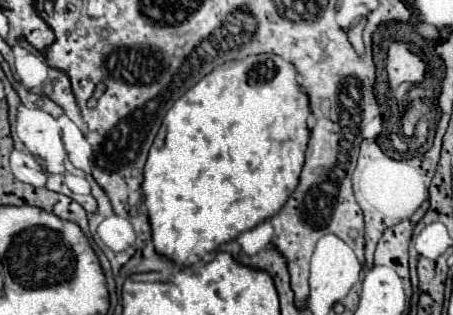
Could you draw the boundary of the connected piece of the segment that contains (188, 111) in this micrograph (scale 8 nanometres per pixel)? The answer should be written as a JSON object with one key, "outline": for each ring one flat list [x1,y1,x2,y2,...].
{"outline":[[255,54,255,56,247,56,243,60,231,60,227,64,221,64,219,68,215,68,215,72,209,72,191,90,187,90,173,104,173,108,167,112,167,116,163,118,161,130,159,130,151,150,149,150,149,158,147,158,147,164,145,164,145,180,143,180,141,188,143,188,145,206,147,206,147,214,149,214,149,222,151,222,151,230,153,230,155,250,159,254,171,258,177,264,189,266,189,264,201,260,207,252,215,250,217,246,221,246,229,240,235,240,239,234,255,228,259,222,267,220,267,218,275,216,299,184,299,174,301,174,301,168,303,168,303,162,305,162,307,142,309,142,309,134,311,134,309,128,307,128,309,114,311,114,309,96,297,84,295,66,287,60,283,60,281,56,275,56,275,54]]}

